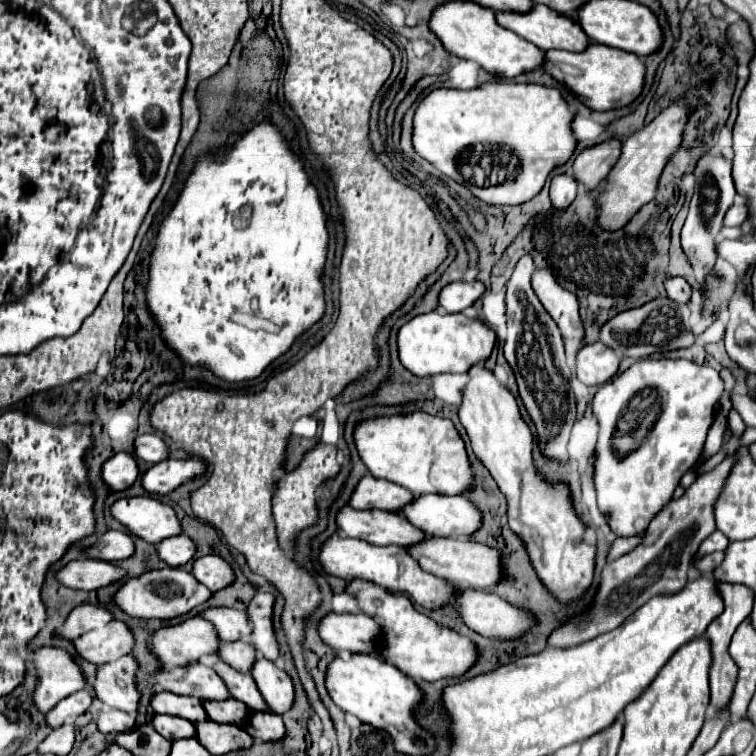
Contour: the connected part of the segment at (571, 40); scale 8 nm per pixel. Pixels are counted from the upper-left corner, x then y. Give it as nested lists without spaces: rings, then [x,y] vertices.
[[[535,5],[531,13],[525,15],[505,15],[505,13],[497,13],[497,23],[501,23],[505,29],[515,31],[519,37],[533,41],[539,49],[549,51],[549,49],[563,49],[563,51],[573,51],[573,53],[581,53],[589,47],[591,39],[587,37],[587,33],[583,31],[583,27],[567,15],[561,15],[545,5]]]

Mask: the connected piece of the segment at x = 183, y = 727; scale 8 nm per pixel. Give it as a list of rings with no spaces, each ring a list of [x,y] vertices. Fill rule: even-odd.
[[[153,715],[151,725],[167,739],[167,741],[177,741],[177,739],[189,739],[197,737],[197,729],[193,723],[169,715]]]

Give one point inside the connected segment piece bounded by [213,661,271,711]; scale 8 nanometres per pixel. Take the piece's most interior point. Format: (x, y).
(241, 686)

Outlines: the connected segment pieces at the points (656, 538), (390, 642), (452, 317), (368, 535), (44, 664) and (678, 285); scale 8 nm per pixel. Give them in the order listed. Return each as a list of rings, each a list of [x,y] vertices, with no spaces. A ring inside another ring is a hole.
[[[735,457],[723,459],[711,471],[699,475],[691,487],[685,489],[681,499],[673,499],[657,519],[647,527],[647,535],[643,541],[629,553],[621,555],[619,559],[607,563],[603,569],[603,579],[595,603],[589,613],[569,619],[561,631],[553,631],[549,637],[551,647],[571,647],[585,643],[599,633],[611,631],[619,627],[629,615],[633,615],[641,605],[645,605],[653,595],[661,593],[675,593],[685,587],[689,579],[689,565],[691,557],[697,553],[699,545],[717,529],[713,507],[727,483],[727,477],[735,465]]]
[[[349,581],[347,591],[357,597],[359,607],[363,609],[365,615],[369,617],[379,615],[383,619],[387,645],[385,651],[381,653],[381,659],[397,665],[399,671],[403,671],[411,679],[437,681],[447,677],[463,677],[479,661],[481,651],[471,639],[459,635],[449,627],[441,627],[433,619],[415,611],[409,597],[393,595],[377,587],[375,583],[365,583],[365,581]]]
[[[425,313],[417,315],[399,329],[399,359],[419,377],[431,377],[439,373],[467,373],[477,363],[489,359],[495,345],[495,331],[479,319],[469,319],[463,313]]]
[[[343,507],[337,515],[337,525],[347,537],[355,537],[371,545],[413,547],[427,539],[427,533],[411,525],[405,515],[389,515],[377,509],[357,511],[353,507]]]
[[[41,647],[33,655],[33,667],[39,675],[35,705],[45,713],[49,713],[61,699],[81,691],[87,681],[81,667],[75,663],[75,657],[65,649]]]
[[[683,277],[667,279],[665,289],[667,289],[669,299],[673,299],[677,303],[689,303],[689,299],[691,299],[691,285]]]

